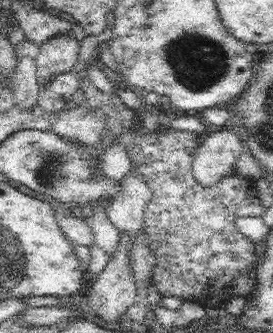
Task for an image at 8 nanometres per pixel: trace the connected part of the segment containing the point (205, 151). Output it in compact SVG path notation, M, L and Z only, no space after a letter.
M224 129L199 142L191 163L193 178L198 185L210 188L231 176L235 163L245 150L239 134L238 129L231 132Z

